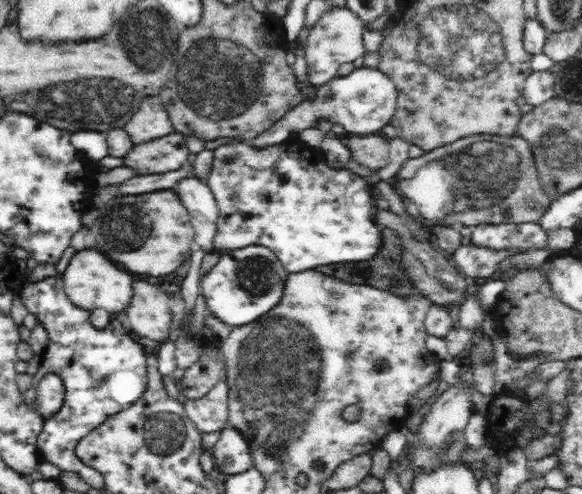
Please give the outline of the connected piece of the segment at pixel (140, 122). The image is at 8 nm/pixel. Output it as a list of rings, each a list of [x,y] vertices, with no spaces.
[[[158,96],[144,98],[140,110],[132,116],[132,120],[126,124],[124,130],[130,132],[130,138],[134,144],[148,142],[174,132],[174,127],[167,110],[164,110]]]

